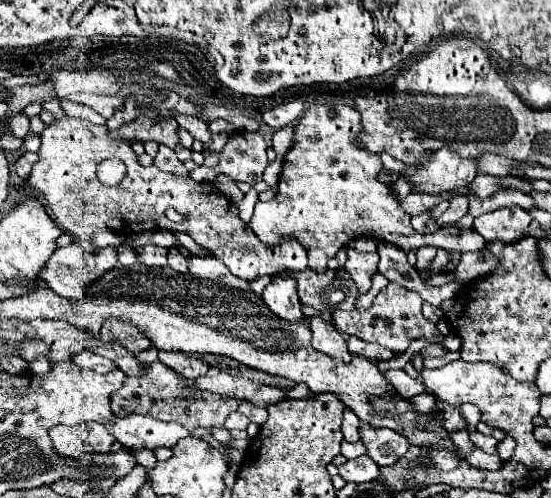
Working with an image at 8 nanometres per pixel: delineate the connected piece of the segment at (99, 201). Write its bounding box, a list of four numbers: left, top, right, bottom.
[27,117,307,279]

